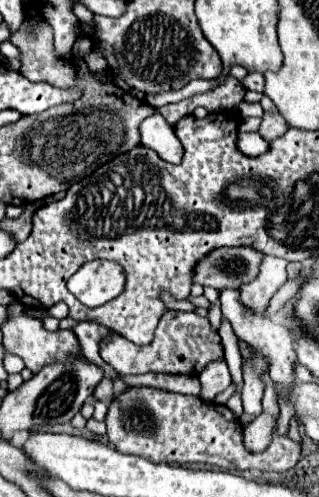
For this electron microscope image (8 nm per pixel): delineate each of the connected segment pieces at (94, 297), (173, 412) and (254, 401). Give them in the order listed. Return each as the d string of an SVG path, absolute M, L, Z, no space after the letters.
M108 260L86 262L68 280L68 290L89 308L102 306L124 290L124 270Z
M128 388L118 398L114 398L108 408L106 426L110 446L124 454L134 454L162 464L202 462L224 470L286 472L300 458L300 444L276 434L264 452L252 454L242 444L242 424L225 405L200 397L162 392L156 388Z
M254 354L254 362L244 366L244 388L242 388L242 404L244 404L244 414L258 416L262 412L260 400L264 392L264 384L260 382L260 374L268 368L268 362L260 356Z

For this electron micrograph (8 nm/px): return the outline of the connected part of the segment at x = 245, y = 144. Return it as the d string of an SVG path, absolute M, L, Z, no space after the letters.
M258 132L240 134L240 136L238 136L238 148L240 148L240 152L244 152L246 156L260 156L260 154L264 154L264 152L270 150L270 142L264 140Z

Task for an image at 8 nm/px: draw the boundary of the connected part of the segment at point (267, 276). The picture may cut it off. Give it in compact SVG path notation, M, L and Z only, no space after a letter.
M266 256L260 266L260 276L252 280L252 284L244 284L244 288L240 288L240 300L256 314L264 314L268 300L286 282L286 264L288 262L284 258Z

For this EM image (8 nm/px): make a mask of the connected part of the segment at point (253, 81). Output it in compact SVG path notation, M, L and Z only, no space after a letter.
M250 72L244 80L242 80L242 86L246 90L256 90L256 92L264 92L264 76L258 74L258 72Z

